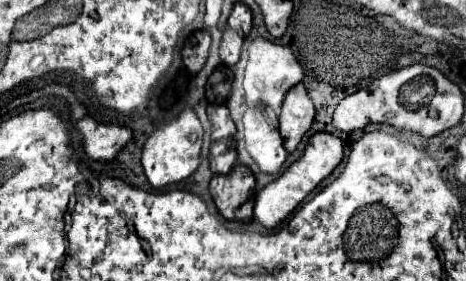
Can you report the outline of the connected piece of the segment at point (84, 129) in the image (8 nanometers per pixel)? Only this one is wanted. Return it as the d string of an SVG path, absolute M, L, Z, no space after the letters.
M83 117L75 127L81 133L83 147L91 159L113 159L131 139L129 127L97 123L93 117Z

